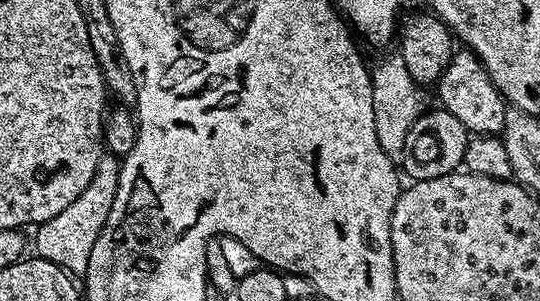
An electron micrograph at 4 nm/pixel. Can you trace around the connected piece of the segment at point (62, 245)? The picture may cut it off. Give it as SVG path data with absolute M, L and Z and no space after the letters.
M103 155L96 167L96 175L84 192L56 219L48 219L37 226L38 238L32 241L37 256L56 263L71 275L85 274L88 259L92 259L92 247L96 247L96 239L100 239L100 231L108 219L108 211L112 211L112 199L116 199L116 187L122 170L119 158L113 155Z

